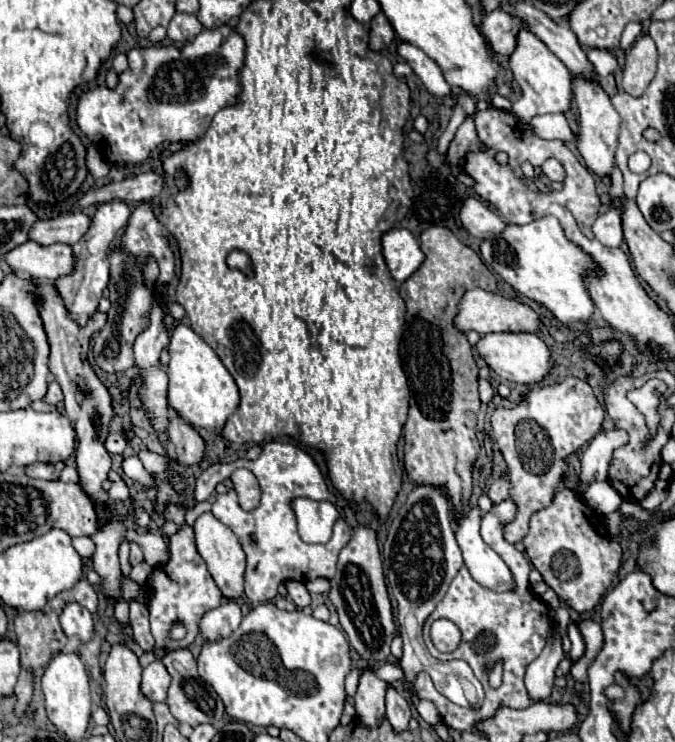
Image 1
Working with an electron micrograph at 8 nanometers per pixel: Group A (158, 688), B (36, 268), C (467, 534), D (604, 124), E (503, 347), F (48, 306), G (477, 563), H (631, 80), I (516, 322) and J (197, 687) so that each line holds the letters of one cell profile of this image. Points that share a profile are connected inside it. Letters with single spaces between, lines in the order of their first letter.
A
B
C G
D
E
F
H
I
J

